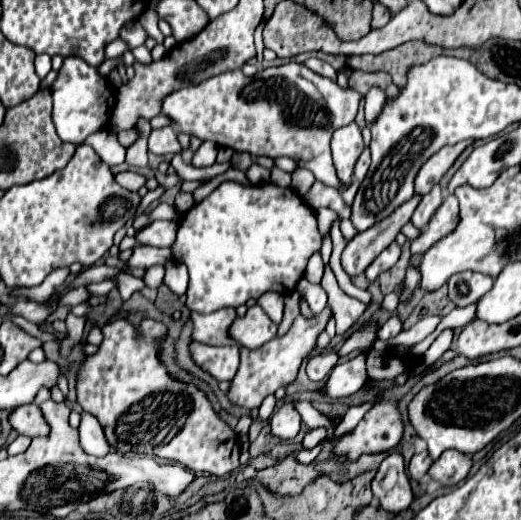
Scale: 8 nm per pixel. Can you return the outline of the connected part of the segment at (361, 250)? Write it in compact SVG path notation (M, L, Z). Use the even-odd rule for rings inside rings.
M414 194L408 202L398 206L388 218L384 218L380 224L364 230L362 234L354 236L344 252L342 252L342 268L348 276L360 276L372 262L374 258L390 244L394 242L396 234L400 232L402 224L406 224L416 210L418 202L422 200L420 194Z

